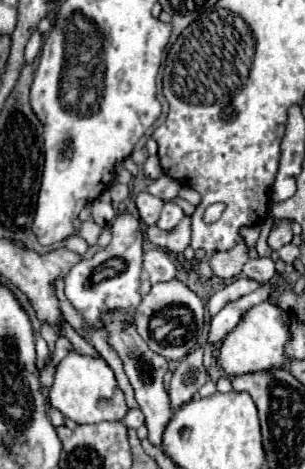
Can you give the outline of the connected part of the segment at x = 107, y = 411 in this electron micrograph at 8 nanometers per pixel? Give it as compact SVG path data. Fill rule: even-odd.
M71 350L57 368L55 382L49 388L49 404L57 408L65 418L75 420L77 424L99 424L121 420L127 414L123 392L117 386L115 374L103 358L81 356Z

